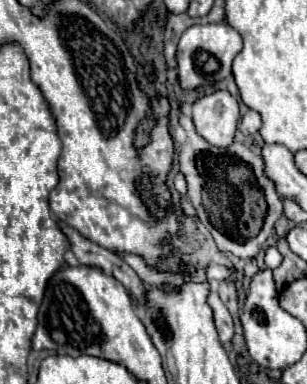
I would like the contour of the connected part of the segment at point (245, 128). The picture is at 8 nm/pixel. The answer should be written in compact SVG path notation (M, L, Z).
M248 109L248 111L244 113L244 117L240 119L238 129L240 129L244 135L254 135L254 133L260 129L260 115L258 115L256 111Z

